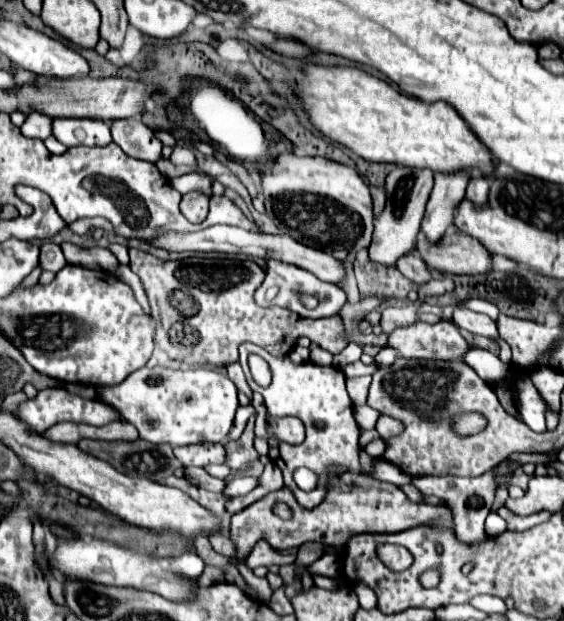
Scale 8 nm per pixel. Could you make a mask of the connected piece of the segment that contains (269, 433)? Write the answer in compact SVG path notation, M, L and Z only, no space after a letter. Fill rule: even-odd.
M253 393L251 399L255 411L257 411L257 419L255 419L255 435L271 441L271 439L279 439L281 443L301 443L305 439L305 427L303 421L297 417L285 417L285 419L271 419L267 415L267 407L263 407L263 399L259 397L259 393Z

